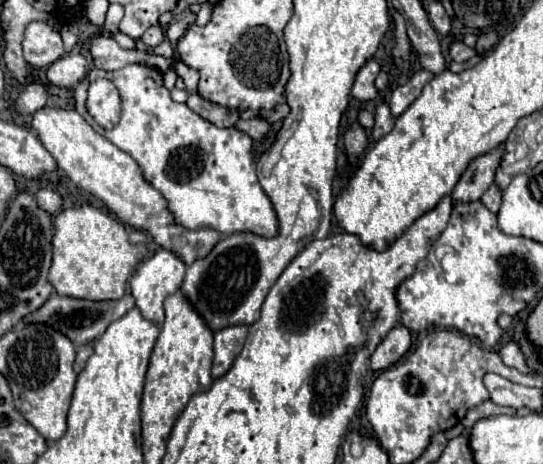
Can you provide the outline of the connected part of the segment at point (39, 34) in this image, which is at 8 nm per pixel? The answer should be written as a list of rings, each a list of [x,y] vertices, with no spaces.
[[[35,20],[25,28],[23,52],[29,66],[43,70],[65,54],[59,30],[55,30],[45,20]]]

